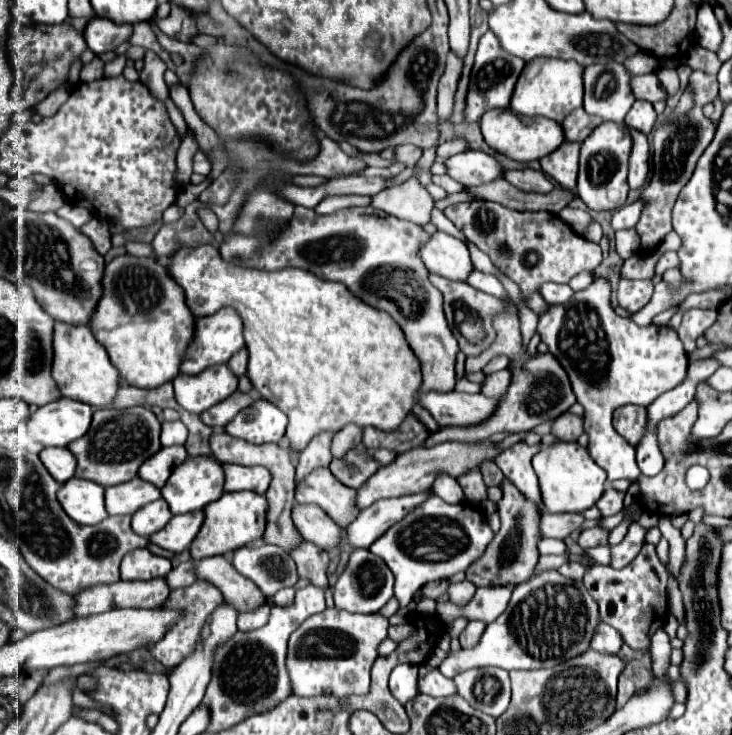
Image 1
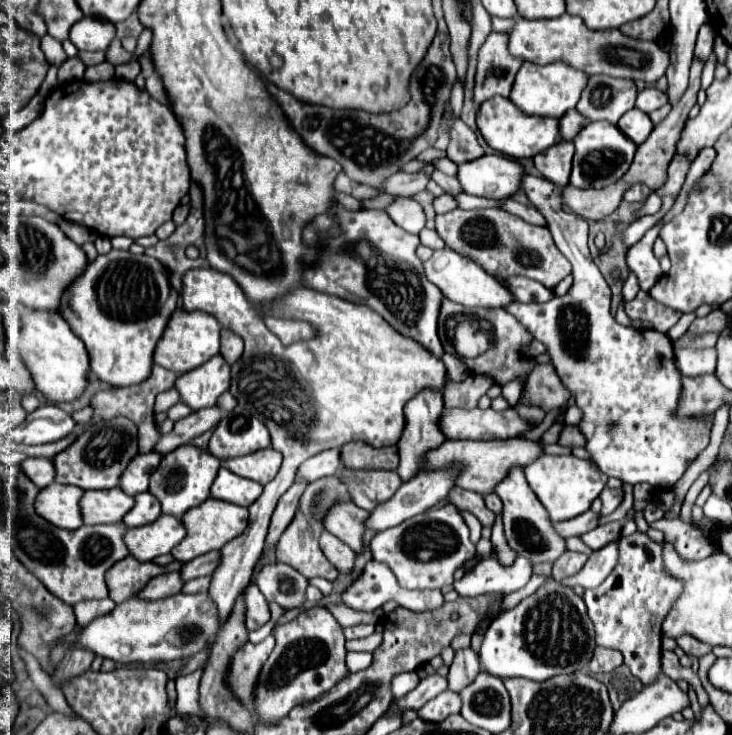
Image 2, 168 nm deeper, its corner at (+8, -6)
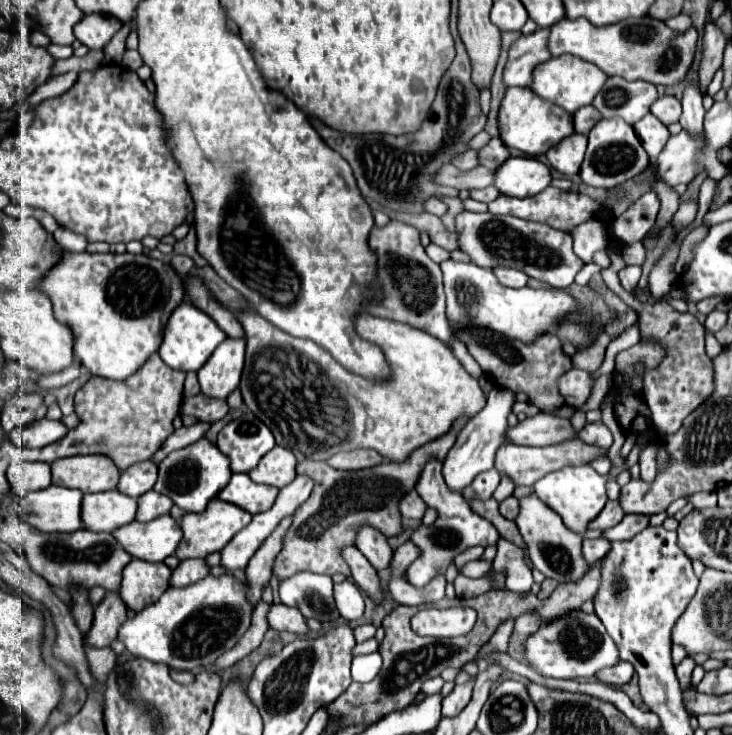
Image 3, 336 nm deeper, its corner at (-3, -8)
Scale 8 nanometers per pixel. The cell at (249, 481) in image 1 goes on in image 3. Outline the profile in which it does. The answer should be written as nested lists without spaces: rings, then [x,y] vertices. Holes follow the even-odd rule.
[[[234,474],[228,486],[222,488],[222,492],[218,494],[220,500],[236,504],[242,510],[250,512],[252,516],[272,508],[276,496],[278,496],[278,488],[256,484],[250,480],[248,474]]]

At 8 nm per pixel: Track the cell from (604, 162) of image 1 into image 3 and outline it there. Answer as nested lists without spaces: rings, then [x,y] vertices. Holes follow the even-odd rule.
[[[610,118],[600,120],[600,124],[596,124],[596,128],[592,128],[592,132],[588,134],[588,150],[580,168],[580,178],[588,186],[600,186],[608,190],[636,178],[646,166],[648,154],[644,152],[634,128],[620,118]]]

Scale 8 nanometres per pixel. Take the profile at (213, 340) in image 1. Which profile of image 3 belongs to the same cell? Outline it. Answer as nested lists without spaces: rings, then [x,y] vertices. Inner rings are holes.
[[[182,302],[168,318],[166,328],[164,328],[164,340],[160,344],[160,358],[164,364],[168,364],[174,370],[200,370],[204,362],[210,358],[214,348],[226,338],[226,334],[218,328],[216,322],[212,322],[204,312],[200,312],[196,306]]]

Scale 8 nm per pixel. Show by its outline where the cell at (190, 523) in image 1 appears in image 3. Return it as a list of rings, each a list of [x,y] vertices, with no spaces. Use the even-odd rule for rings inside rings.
[[[166,514],[144,524],[132,520],[130,524],[116,528],[112,536],[130,556],[146,562],[162,562],[174,554],[182,540],[182,530],[180,524]]]

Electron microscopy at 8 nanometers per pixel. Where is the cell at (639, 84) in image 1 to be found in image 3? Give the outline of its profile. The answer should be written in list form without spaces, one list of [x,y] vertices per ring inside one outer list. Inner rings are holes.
[[[660,96],[656,104],[652,104],[652,114],[666,126],[672,122],[678,122],[680,112],[682,112],[682,104],[674,96]]]

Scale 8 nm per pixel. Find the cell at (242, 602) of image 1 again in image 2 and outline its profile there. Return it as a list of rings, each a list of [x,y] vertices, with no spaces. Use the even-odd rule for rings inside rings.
[[[251,584],[243,592],[243,600],[245,600],[245,626],[247,626],[247,630],[255,630],[257,626],[263,626],[269,622],[269,618],[271,618],[269,604],[255,584]]]

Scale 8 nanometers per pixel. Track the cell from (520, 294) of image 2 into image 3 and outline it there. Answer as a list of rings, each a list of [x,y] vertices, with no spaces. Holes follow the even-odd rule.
[[[498,266],[498,268],[492,268],[492,272],[498,278],[498,282],[504,284],[504,286],[520,288],[520,286],[526,286],[528,284],[528,276],[524,272],[520,272],[520,270],[506,268],[506,266]]]

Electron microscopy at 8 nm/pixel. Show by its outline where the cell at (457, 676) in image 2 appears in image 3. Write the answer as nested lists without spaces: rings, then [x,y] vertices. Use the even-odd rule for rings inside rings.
[[[474,680],[464,684],[464,686],[456,686],[442,700],[442,716],[456,716],[466,708],[466,704],[470,702],[470,696],[472,696],[472,684],[474,684]]]

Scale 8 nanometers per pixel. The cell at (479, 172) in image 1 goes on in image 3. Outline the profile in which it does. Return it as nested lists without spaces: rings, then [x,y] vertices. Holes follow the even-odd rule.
[[[518,156],[510,158],[506,164],[502,164],[502,168],[496,170],[494,186],[506,196],[526,198],[536,196],[548,188],[550,182],[552,174],[544,162],[528,156]]]

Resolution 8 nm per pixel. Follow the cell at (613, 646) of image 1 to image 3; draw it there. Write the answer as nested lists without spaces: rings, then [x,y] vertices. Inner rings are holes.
[[[620,662],[620,664],[616,664],[616,668],[600,670],[600,672],[596,674],[596,678],[598,678],[600,682],[604,682],[604,684],[610,684],[610,686],[618,686],[618,688],[620,688],[620,686],[624,686],[626,682],[630,682],[632,674],[634,674],[632,664]]]

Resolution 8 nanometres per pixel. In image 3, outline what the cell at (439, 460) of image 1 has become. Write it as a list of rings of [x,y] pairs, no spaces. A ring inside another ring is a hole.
[[[566,440],[560,442],[556,446],[544,446],[544,448],[530,448],[530,446],[518,446],[518,444],[504,444],[500,446],[500,450],[496,452],[496,468],[500,474],[508,474],[514,484],[524,484],[524,486],[532,486],[536,480],[540,480],[542,476],[560,470],[564,466],[580,466],[580,464],[590,464],[592,460],[596,460],[598,456],[606,456],[606,450],[598,448],[598,446],[590,446],[584,444],[582,440]]]

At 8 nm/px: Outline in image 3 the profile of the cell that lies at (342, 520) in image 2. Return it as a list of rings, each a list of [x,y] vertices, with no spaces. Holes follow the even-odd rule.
[[[370,526],[360,528],[356,538],[356,548],[370,560],[370,564],[376,570],[384,570],[390,566],[394,550],[390,548],[388,540],[378,530],[372,530]]]

